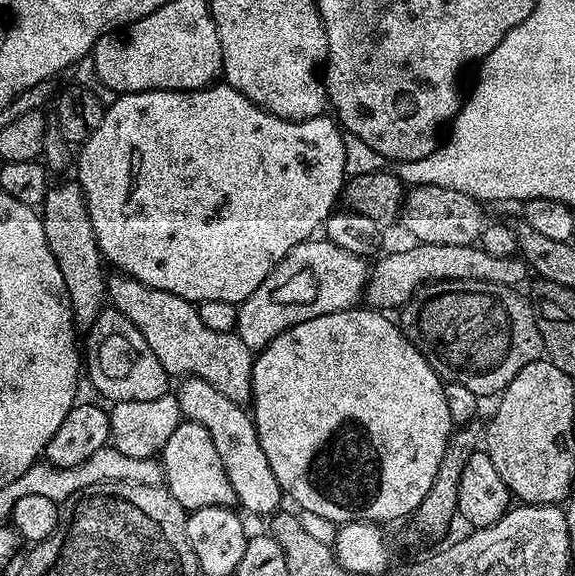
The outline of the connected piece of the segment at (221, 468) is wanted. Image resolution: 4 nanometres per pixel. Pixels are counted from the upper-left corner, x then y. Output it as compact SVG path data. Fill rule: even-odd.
M180 421L177 432L173 432L173 436L169 436L169 444L165 444L161 461L165 489L184 510L190 512L210 506L231 508L236 505L233 484L229 484L229 476L225 476L225 464L221 464L213 439L201 424Z

